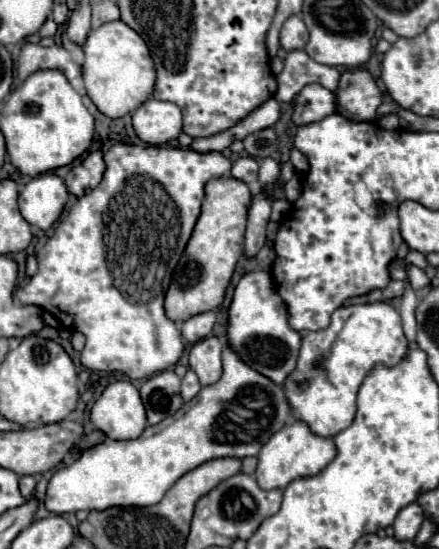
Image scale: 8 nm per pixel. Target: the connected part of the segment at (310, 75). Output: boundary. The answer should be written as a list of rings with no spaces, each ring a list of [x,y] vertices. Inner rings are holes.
[[[296,49],[288,51],[284,59],[284,71],[276,75],[278,91],[274,95],[276,101],[294,101],[294,97],[310,83],[320,83],[322,87],[336,91],[340,81],[340,71],[334,67],[326,67],[316,63],[306,55],[306,51]]]

